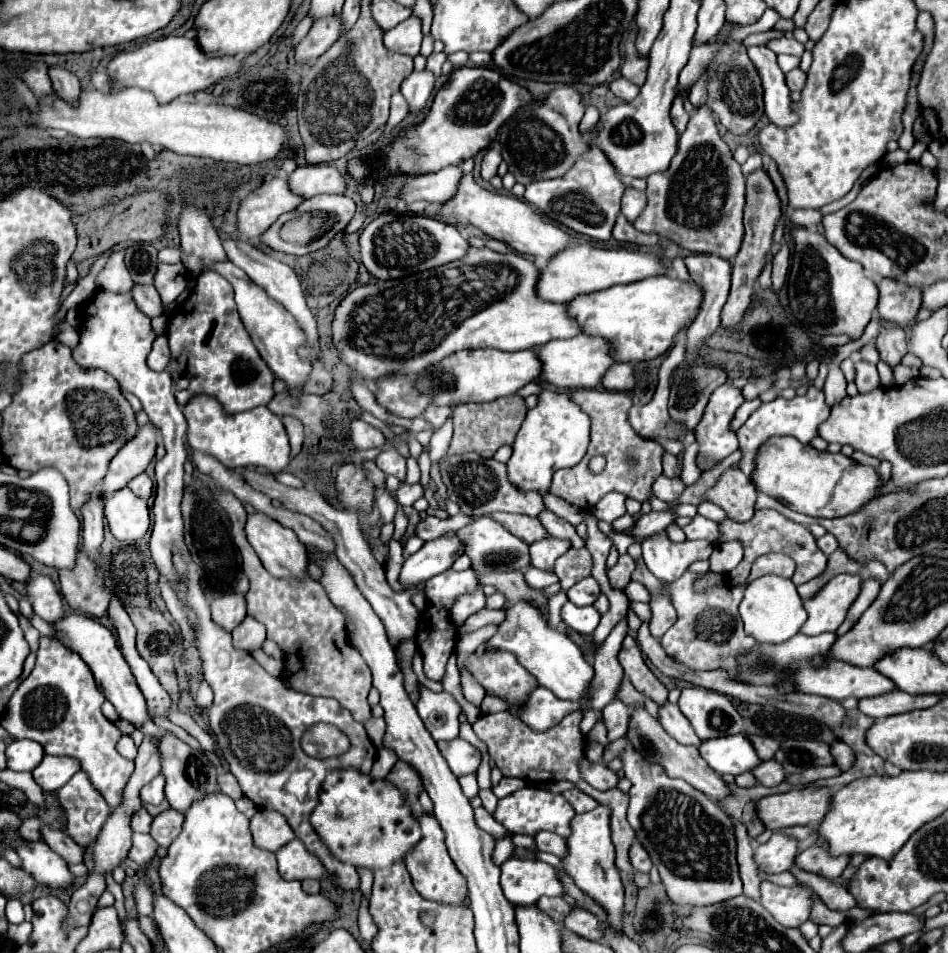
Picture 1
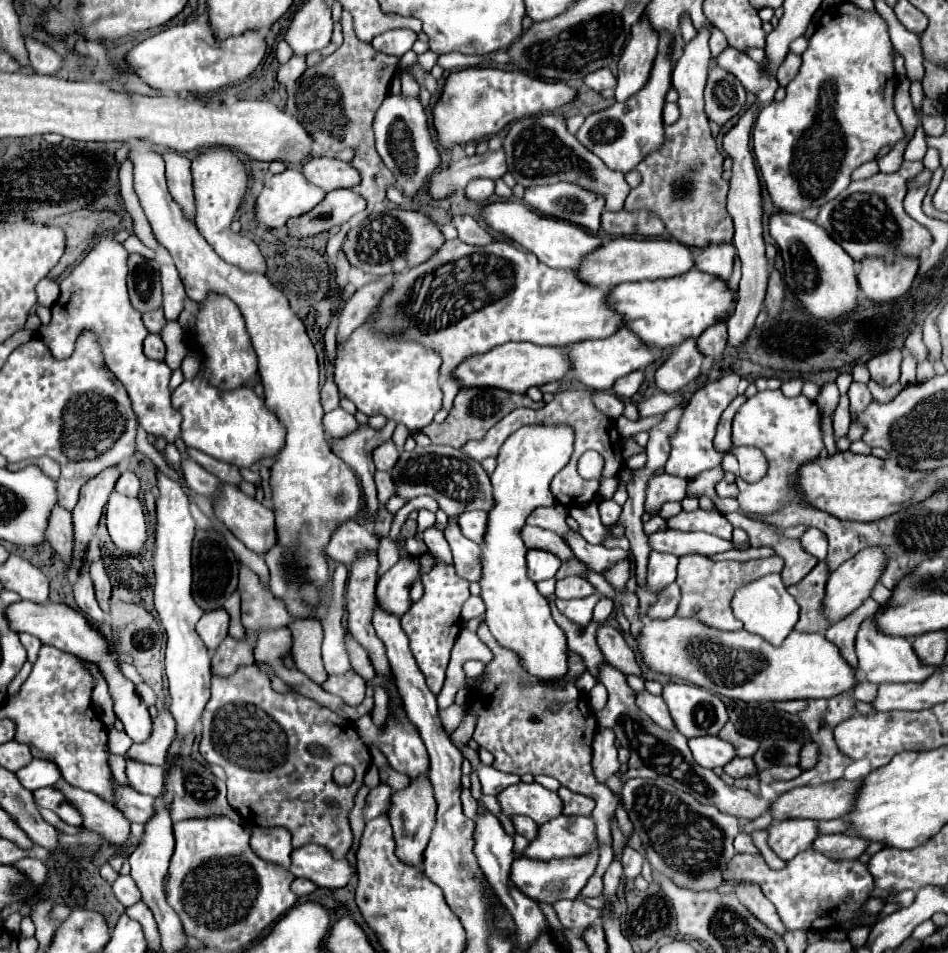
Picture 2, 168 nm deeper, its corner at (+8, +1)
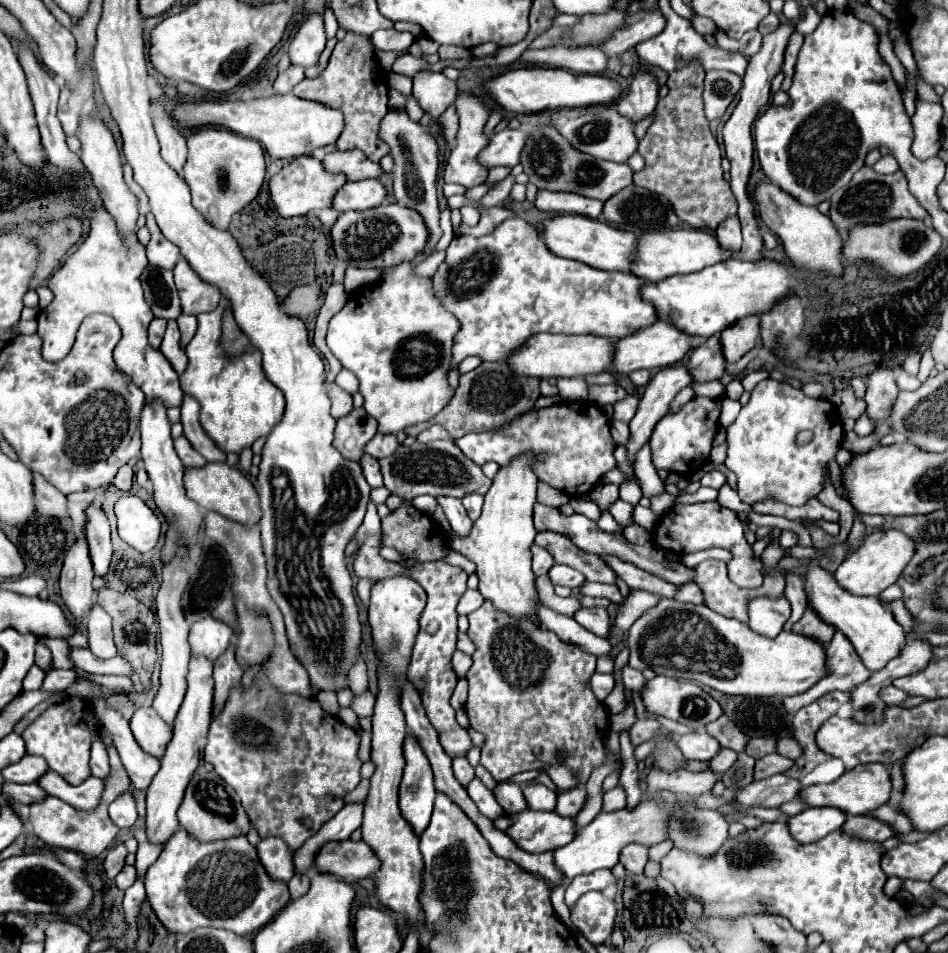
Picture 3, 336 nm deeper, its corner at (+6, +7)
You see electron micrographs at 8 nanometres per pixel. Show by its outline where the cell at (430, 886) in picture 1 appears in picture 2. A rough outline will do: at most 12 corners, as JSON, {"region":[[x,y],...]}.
{"region":[[426,777],[396,791],[396,855],[420,867],[436,817]]}

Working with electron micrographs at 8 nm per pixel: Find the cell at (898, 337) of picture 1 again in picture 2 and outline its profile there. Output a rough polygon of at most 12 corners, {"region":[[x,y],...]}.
{"region":[[896,347],[866,365],[874,381],[892,385],[900,379],[902,351]]}

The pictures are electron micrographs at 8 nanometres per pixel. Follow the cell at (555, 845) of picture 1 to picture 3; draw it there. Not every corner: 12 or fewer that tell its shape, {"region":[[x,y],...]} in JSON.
{"region":[[498,783],[492,793],[504,813],[528,807],[522,785]]}

